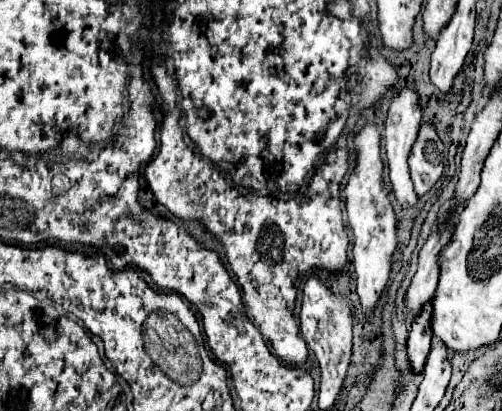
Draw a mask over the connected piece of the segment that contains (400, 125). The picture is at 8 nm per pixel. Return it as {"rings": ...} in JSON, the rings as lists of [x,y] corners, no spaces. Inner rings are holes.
{"rings":[[[404,87],[400,91],[394,93],[394,97],[390,99],[390,109],[388,109],[388,117],[384,123],[384,147],[386,147],[386,155],[388,155],[388,169],[390,169],[390,183],[392,183],[392,193],[394,197],[400,201],[402,207],[414,205],[418,195],[414,193],[414,185],[410,181],[410,171],[408,171],[408,153],[410,153],[410,145],[414,143],[414,137],[418,135],[418,125],[422,121],[422,105],[420,105],[420,93],[414,87]]]}

